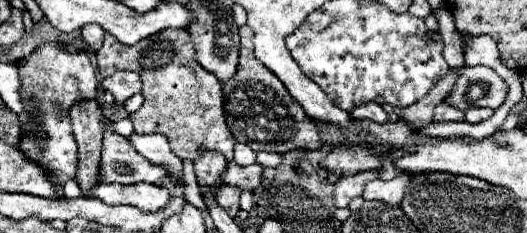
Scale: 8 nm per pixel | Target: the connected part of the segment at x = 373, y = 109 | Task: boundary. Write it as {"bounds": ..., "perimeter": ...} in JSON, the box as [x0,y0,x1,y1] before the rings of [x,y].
{"bounds":[351,101,389,123],"perimeter":[[[369,101],[365,105],[359,105],[351,111],[351,117],[353,119],[371,119],[371,121],[377,121],[377,123],[385,123],[389,119],[389,115],[383,111],[383,107],[375,101]]]}

